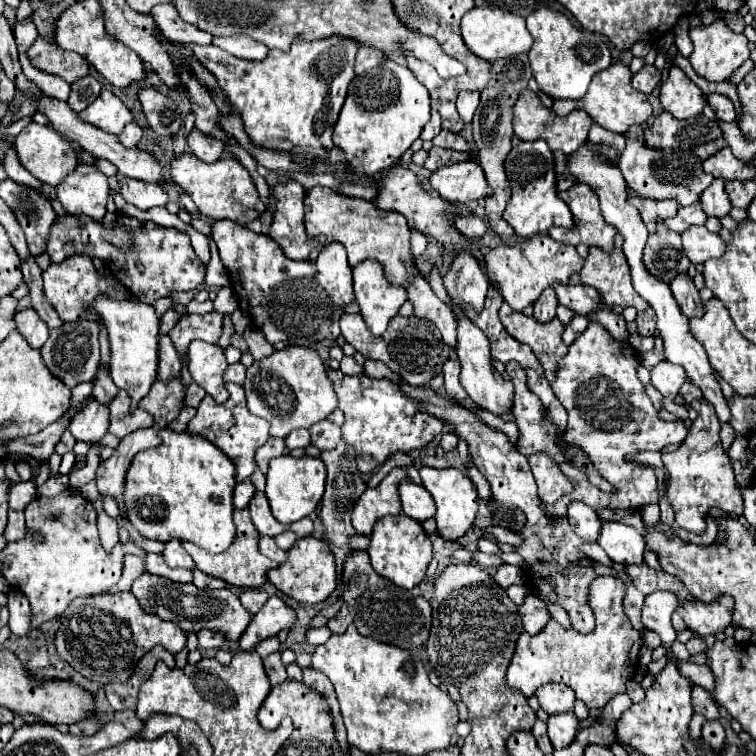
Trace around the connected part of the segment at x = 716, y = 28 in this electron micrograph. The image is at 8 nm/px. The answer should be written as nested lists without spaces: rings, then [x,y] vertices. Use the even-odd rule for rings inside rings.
[[[717,20],[711,26],[691,28],[689,38],[693,42],[693,54],[689,56],[689,62],[693,70],[709,82],[727,80],[749,58],[749,40],[745,38],[745,34],[735,34],[723,20]]]

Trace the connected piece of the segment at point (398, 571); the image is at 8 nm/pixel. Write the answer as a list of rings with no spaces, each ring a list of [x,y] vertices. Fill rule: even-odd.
[[[397,514],[397,516],[387,516],[381,518],[375,524],[375,530],[371,534],[371,546],[369,546],[369,556],[371,556],[371,564],[375,568],[375,572],[383,578],[387,578],[389,582],[393,582],[399,588],[411,590],[413,586],[417,586],[427,572],[427,566],[433,558],[431,554],[431,540],[425,534],[421,522],[409,518],[407,514]]]

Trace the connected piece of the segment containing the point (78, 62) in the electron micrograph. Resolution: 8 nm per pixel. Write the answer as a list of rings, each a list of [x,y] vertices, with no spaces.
[[[37,38],[31,50],[27,50],[29,62],[47,74],[55,74],[65,82],[73,84],[75,80],[89,74],[89,64],[85,58],[73,52],[61,50],[57,44],[51,44],[43,38]]]

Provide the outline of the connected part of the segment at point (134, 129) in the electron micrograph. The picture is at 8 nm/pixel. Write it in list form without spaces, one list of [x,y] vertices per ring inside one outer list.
[[[129,122],[117,138],[119,138],[119,142],[125,148],[135,148],[139,144],[139,140],[141,140],[141,128],[139,128],[139,124],[137,122]]]

